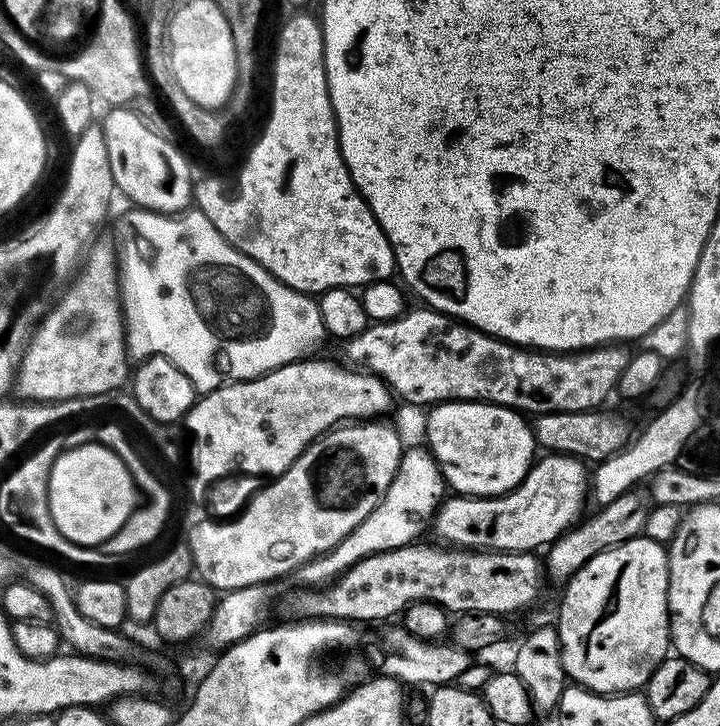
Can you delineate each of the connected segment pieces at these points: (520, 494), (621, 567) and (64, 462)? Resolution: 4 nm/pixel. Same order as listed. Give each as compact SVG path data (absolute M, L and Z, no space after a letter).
M544 454L533 463L529 468L527 474L524 475L518 487L512 489L510 492L505 492L502 496L462 496L459 494L453 495L451 498L445 499L444 503L440 505L440 509L436 511L434 517L434 529L441 536L443 543L448 546L455 546L458 548L467 548L469 550L495 550L497 552L530 552L535 553L536 548L543 549L545 546L552 545L557 539L564 535L569 529L573 527L581 519L580 511L584 508L584 499L589 499L590 496L590 472L589 469L584 469L585 461L577 458L575 455L569 454Z
M647 534L622 541L590 558L563 588L558 631L567 679L605 694L643 689L670 652L667 547Z
M95 442L69 447L54 462L48 483L48 501L54 526L70 542L84 548L103 546L132 516L138 506L136 481L109 448Z

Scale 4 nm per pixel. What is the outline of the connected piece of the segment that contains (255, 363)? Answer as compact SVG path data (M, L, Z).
M139 206L133 207L131 210L133 212L128 212L121 218L120 229L116 232L117 238L120 239L120 244L118 243L120 306L124 310L126 347L129 357L142 361L148 359L149 356L164 356L170 362L174 362L174 366L178 366L178 370L182 370L182 374L186 374L186 378L190 378L197 393L205 394L222 387L229 381L253 380L259 376L265 376L267 372L273 372L284 364L294 364L297 360L305 359L309 354L315 353L312 351L319 346L320 339L325 339L326 333L319 303L309 293L299 292L278 282L278 278L271 276L258 262L254 262L254 258L242 254L233 244L226 242L226 238L222 238L222 234L218 234L218 230L210 222L210 218L206 218L206 214L202 214L199 210L184 210L179 214L149 212L147 208Z

